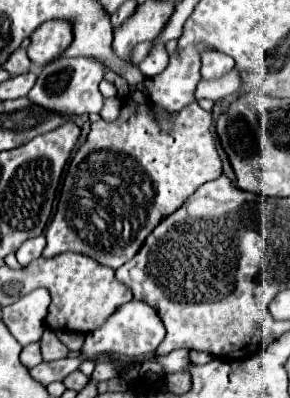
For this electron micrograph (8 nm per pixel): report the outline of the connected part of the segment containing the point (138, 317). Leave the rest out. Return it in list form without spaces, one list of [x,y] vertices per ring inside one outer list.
[[[132,299],[132,301],[124,303],[124,305],[120,305],[114,311],[114,315],[110,319],[106,319],[106,323],[100,329],[86,335],[86,343],[84,343],[82,353],[86,357],[92,357],[96,353],[110,351],[110,353],[114,353],[118,357],[142,359],[142,357],[148,357],[148,353],[152,355],[162,339],[164,339],[164,323],[158,317],[158,313],[148,303]]]

